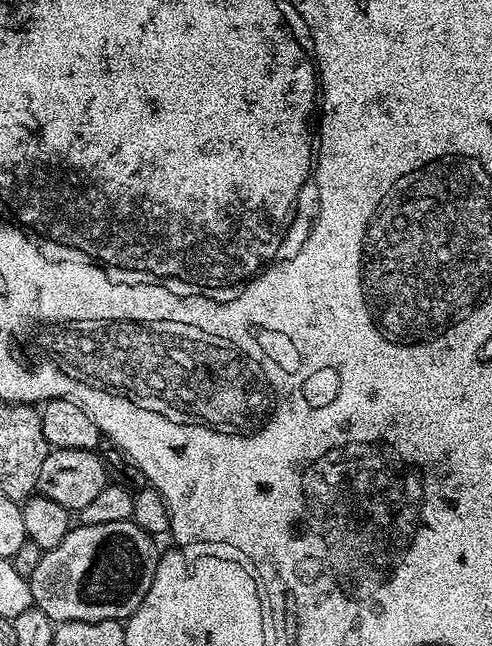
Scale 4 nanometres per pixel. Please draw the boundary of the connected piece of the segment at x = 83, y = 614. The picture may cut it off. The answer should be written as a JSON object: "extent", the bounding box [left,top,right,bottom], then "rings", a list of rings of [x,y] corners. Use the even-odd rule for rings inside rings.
{"extent":[28,519,157,622],"rings":[[[133,519],[126,522],[106,522],[102,526],[72,526],[58,546],[43,553],[28,581],[33,605],[41,608],[54,622],[127,621],[134,614],[134,610],[138,610],[142,598],[146,598],[150,582],[154,582],[157,559],[157,541],[146,530],[140,529]]]}

